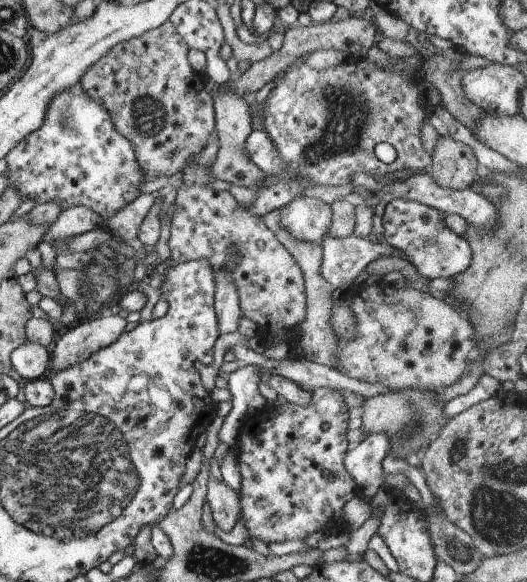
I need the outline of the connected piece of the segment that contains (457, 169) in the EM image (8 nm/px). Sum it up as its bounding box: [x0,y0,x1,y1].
[430,136,478,190]

